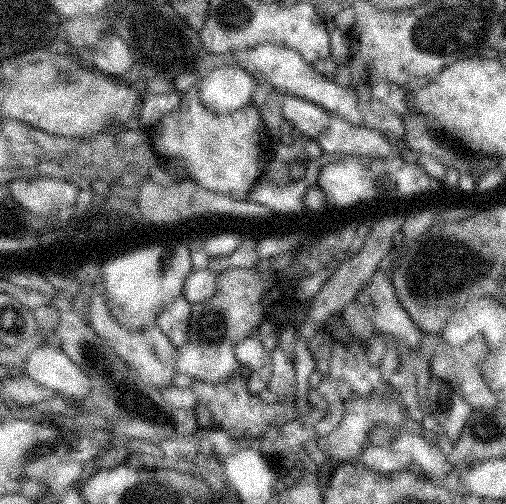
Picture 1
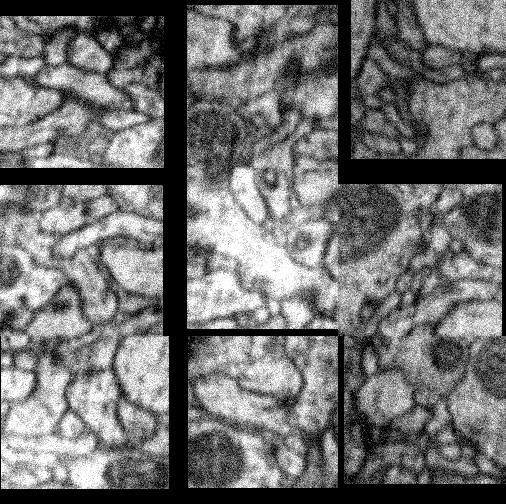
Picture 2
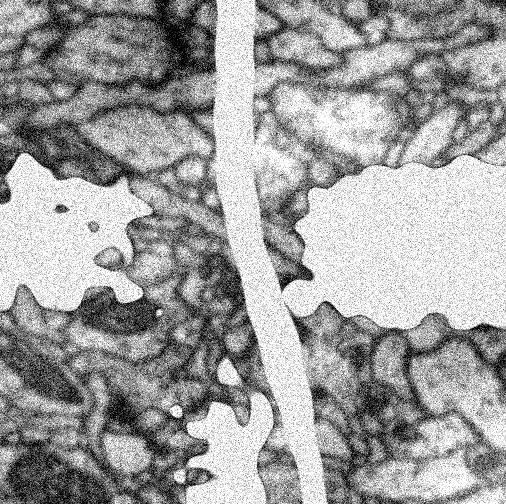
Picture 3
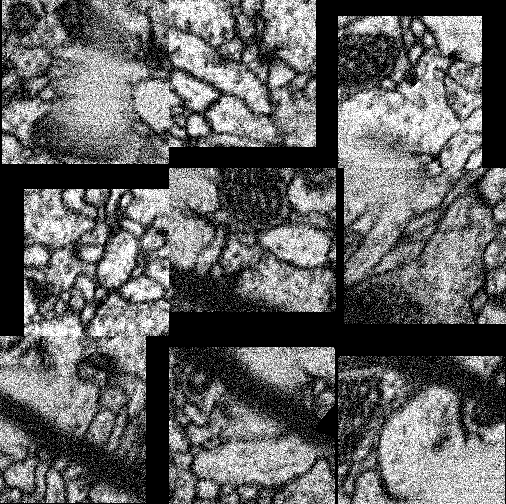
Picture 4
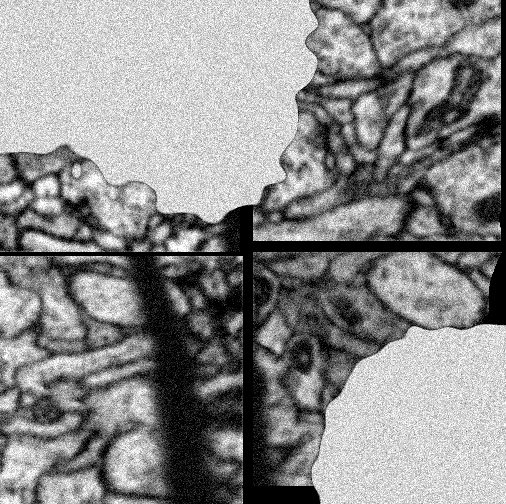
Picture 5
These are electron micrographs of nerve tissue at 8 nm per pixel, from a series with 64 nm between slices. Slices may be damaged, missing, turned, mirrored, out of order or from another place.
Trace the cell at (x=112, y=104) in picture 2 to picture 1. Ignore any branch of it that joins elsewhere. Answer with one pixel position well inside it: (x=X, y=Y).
(x=341, y=140)

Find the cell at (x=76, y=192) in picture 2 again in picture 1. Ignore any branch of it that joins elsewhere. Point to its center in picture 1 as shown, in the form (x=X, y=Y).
(x=117, y=59)

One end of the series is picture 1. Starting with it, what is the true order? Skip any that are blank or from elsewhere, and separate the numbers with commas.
1, 4, 3, 5, 2

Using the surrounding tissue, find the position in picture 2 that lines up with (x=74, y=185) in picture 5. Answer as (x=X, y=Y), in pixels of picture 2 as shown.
(x=469, y=411)

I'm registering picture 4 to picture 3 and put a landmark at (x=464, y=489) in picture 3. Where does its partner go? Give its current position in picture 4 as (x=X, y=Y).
(x=290, y=468)

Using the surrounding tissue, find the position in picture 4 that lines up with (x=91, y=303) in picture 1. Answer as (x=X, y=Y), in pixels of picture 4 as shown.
(x=360, y=489)

